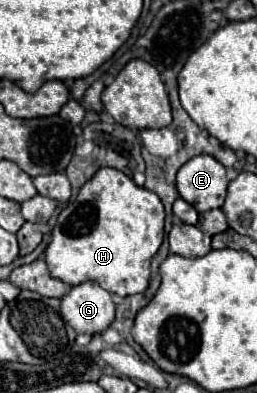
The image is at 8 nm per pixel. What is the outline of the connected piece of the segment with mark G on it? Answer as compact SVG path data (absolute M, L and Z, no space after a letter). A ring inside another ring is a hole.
M83 282L63 296L61 316L77 334L101 334L115 318L115 302L99 284Z

